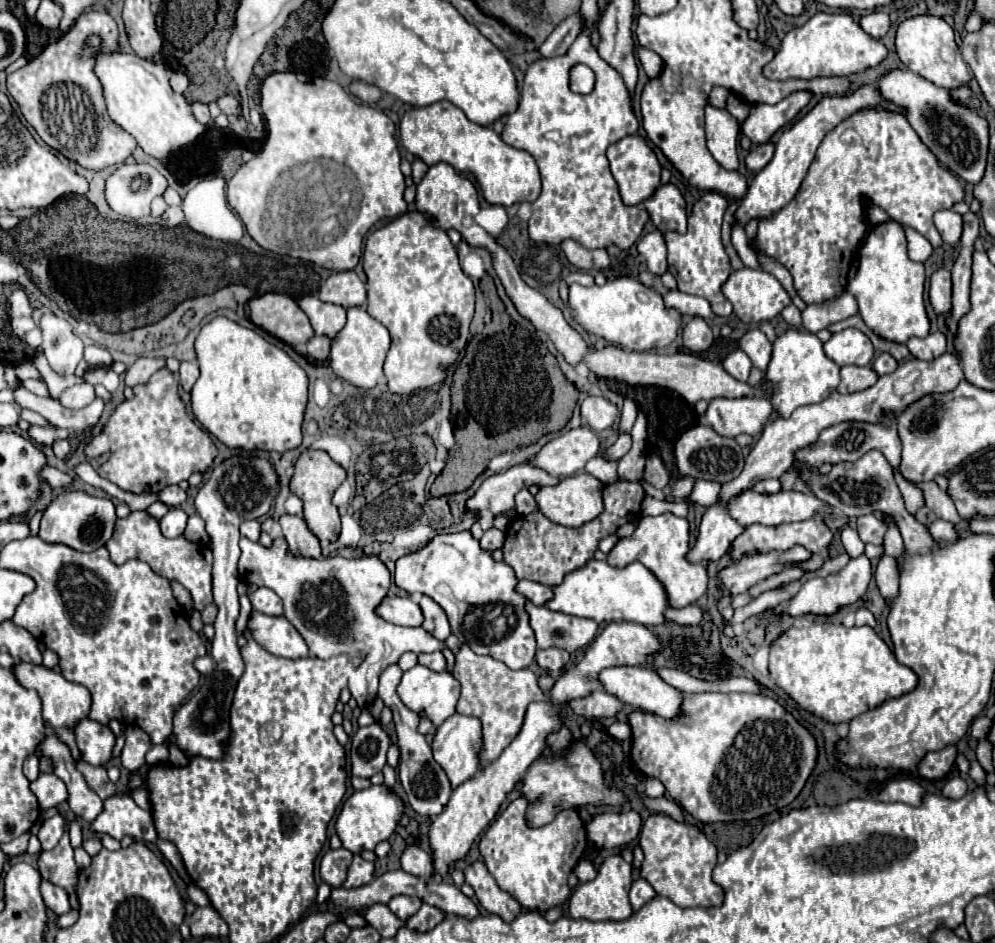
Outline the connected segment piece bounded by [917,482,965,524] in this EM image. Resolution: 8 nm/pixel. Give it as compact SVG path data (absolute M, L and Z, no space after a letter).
M921 482L921 484L917 484L917 486L923 488L923 492L925 492L925 506L931 508L939 518L949 520L949 522L953 522L953 524L965 522L965 520L959 516L957 508L955 508L953 500L947 496L947 492L941 490L935 482Z

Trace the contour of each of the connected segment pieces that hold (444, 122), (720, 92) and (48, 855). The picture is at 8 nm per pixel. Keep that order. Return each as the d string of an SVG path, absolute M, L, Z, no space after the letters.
M447 100L435 102L427 108L407 110L399 124L399 136L403 148L419 156L427 166L447 162L457 172L475 174L489 204L511 206L523 196L525 200L533 202L541 192L539 170L531 154L505 144L491 128L469 122L467 116Z
M715 86L711 90L711 96L709 96L709 102L717 108L725 108L725 100L727 100L727 90L721 88L721 86Z
M67 830L53 850L45 850L39 854L37 866L43 880L61 886L67 894L73 894L77 890L79 868L73 860L73 848L69 846Z

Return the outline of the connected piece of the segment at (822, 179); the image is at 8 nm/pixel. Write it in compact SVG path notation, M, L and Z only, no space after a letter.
M869 108L849 116L823 138L795 198L779 212L759 220L757 236L749 240L749 246L753 246L753 250L759 254L777 260L791 272L795 290L805 300L805 304L825 304L845 292L849 264L857 252L859 242L867 234L865 210L869 202L885 210L893 220L921 232L931 242L933 250L937 250L943 242L933 224L933 214L937 210L953 208L953 204L963 202L963 198L965 192L957 176L937 162L935 154L921 142L905 116Z

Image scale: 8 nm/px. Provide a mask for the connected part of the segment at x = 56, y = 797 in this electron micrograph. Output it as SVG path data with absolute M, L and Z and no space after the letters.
M41 772L37 776L37 780L33 780L29 784L31 792L37 796L39 800L39 806L43 810L47 808L53 808L53 806L59 806L61 802L67 800L67 788L65 784L55 776L55 774L45 774Z

